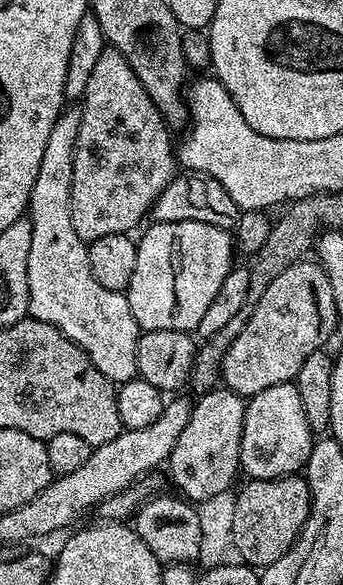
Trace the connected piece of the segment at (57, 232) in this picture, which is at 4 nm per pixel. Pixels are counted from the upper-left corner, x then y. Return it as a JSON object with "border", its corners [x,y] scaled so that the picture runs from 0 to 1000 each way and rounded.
{"border":[[[195,185],[155,212],[155,226],[143,226],[143,241],[131,246],[131,260],[120,267],[120,287],[108,287],[108,308],[96,308],[96,328],[85,347],[85,371],[96,390],[96,417],[85,417],[85,520],[87,542],[120,547],[131,554],[155,554],[201,581],[239,595],[271,615],[271,622],[312,646],[338,656],[356,656],[397,644],[399,588],[411,569],[399,547],[376,526],[376,513],[356,496],[294,492],[283,479],[271,479],[271,458],[259,458],[254,436],[257,415],[224,403],[224,390],[213,390],[207,368],[207,323],[213,321],[213,274],[224,232],[236,226],[239,186]]]}

